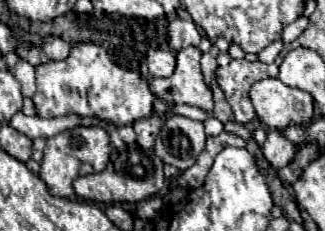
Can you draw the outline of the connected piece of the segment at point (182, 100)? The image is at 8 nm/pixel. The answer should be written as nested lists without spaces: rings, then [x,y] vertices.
[[[196,46],[182,48],[176,54],[176,70],[168,78],[148,78],[150,90],[168,102],[176,104],[190,104],[202,110],[212,112],[214,100],[212,90],[204,82],[200,70],[200,56],[202,52]]]

